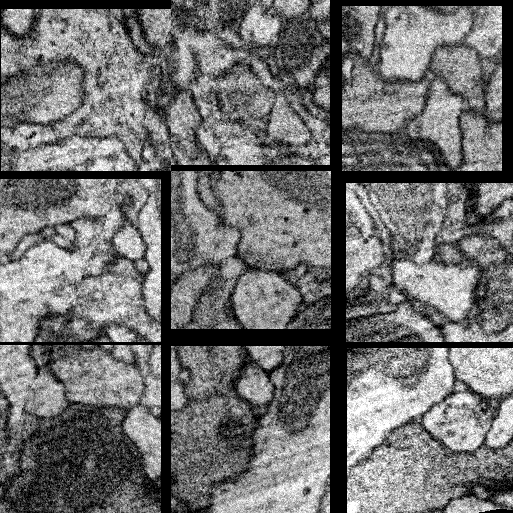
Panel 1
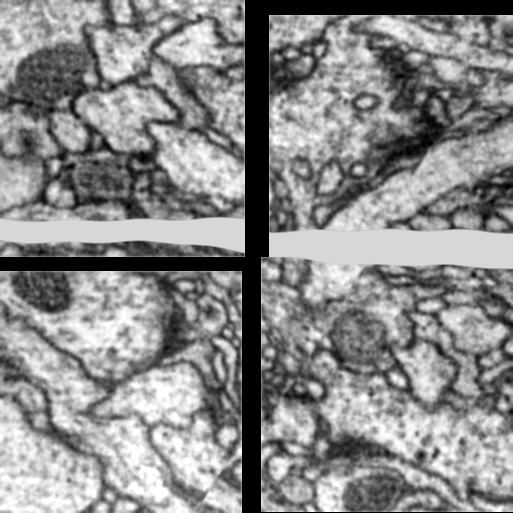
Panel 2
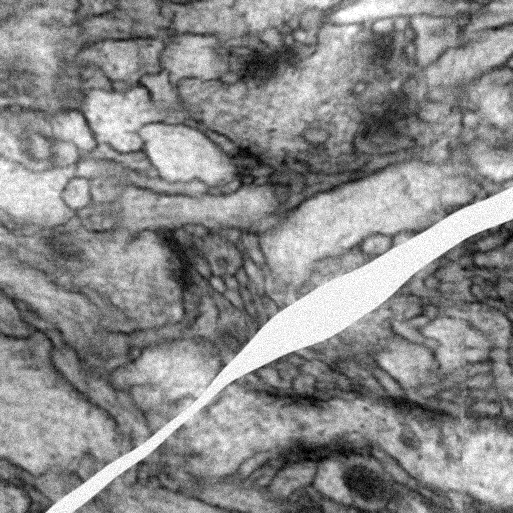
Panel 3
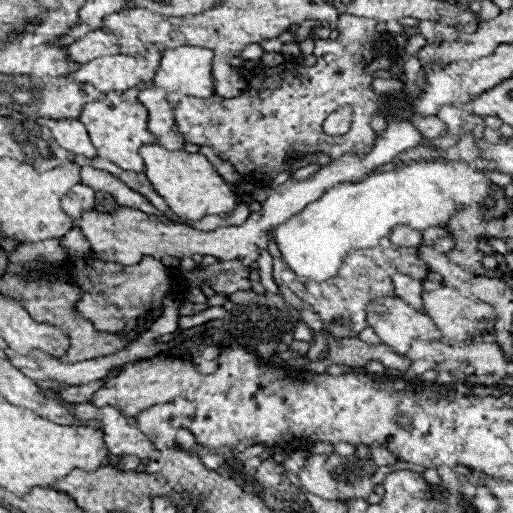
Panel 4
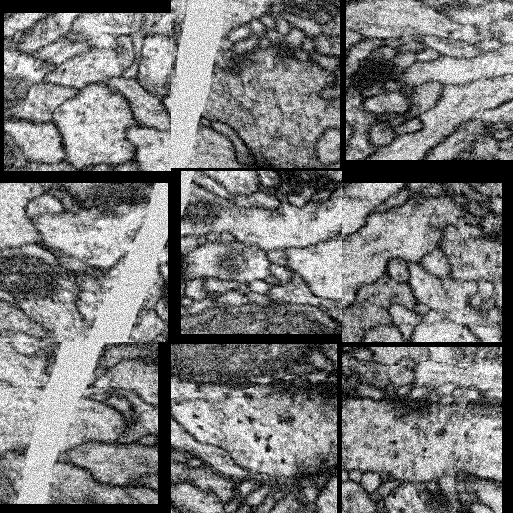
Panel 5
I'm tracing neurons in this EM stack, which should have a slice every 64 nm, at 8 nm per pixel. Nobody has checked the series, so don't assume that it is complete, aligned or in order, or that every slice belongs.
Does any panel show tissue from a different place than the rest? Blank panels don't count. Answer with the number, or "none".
1

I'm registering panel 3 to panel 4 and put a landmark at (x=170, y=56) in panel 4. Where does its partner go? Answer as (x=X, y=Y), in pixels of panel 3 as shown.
(x=173, y=43)

